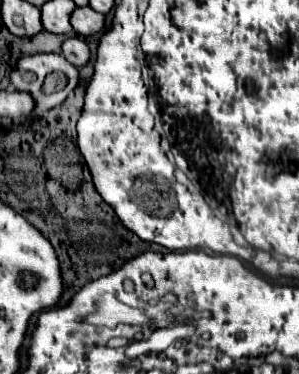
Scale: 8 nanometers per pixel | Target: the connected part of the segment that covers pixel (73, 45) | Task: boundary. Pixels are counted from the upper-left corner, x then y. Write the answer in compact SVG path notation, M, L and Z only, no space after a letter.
M71 37L63 43L63 57L67 61L71 61L75 67L83 67L83 65L87 65L87 61L91 57L91 51L89 51L85 41L81 41L77 37Z

